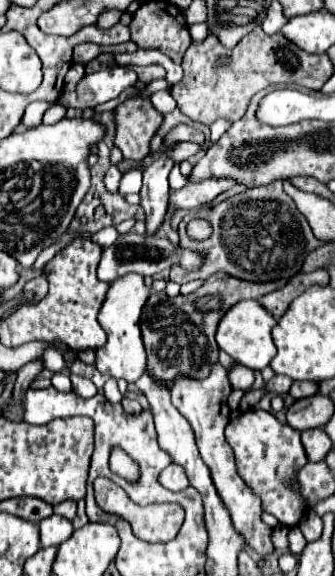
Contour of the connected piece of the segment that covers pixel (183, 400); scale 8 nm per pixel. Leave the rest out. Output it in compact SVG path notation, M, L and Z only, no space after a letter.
M216 364L212 368L212 374L206 380L194 380L194 378L180 376L180 378L174 380L174 386L170 388L170 392L172 392L172 404L190 422L190 426L192 426L192 430L196 434L196 444L200 448L200 456L202 456L204 464L210 468L210 472L212 472L214 486L218 490L222 502L230 510L230 516L232 516L236 532L240 532L244 536L248 546L252 546L262 556L268 556L274 550L272 540L270 540L272 528L266 526L260 520L262 502L260 502L260 498L256 494L252 494L252 490L246 486L246 482L238 476L236 464L234 464L234 452L232 452L232 448L228 446L228 442L224 438L224 428L230 422L230 408L228 408L226 400L228 400L228 396L232 392L232 384L228 380L226 368Z

